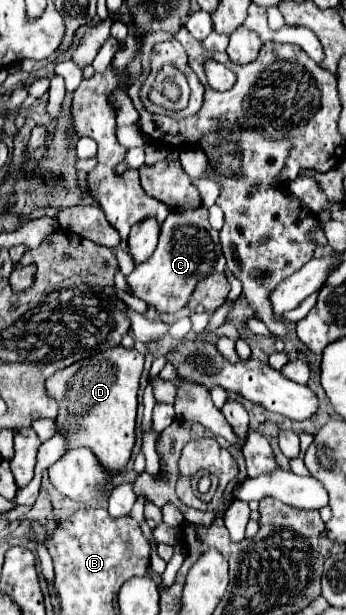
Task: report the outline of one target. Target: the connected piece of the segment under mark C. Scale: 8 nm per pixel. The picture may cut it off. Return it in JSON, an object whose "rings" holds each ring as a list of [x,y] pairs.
{"rings":[[[200,206],[186,208],[184,212],[170,212],[162,224],[158,248],[146,262],[138,264],[126,280],[132,294],[142,298],[146,304],[156,306],[160,312],[176,312],[188,304],[196,280],[216,272],[224,272],[218,230],[208,224],[208,210]]]}

